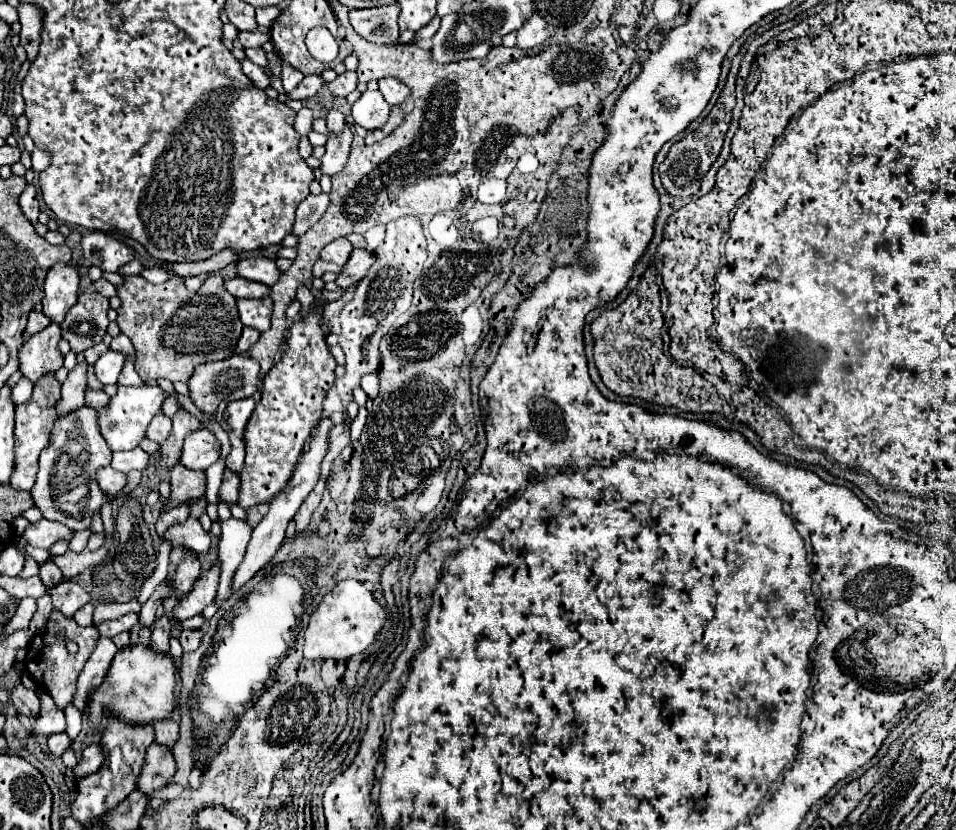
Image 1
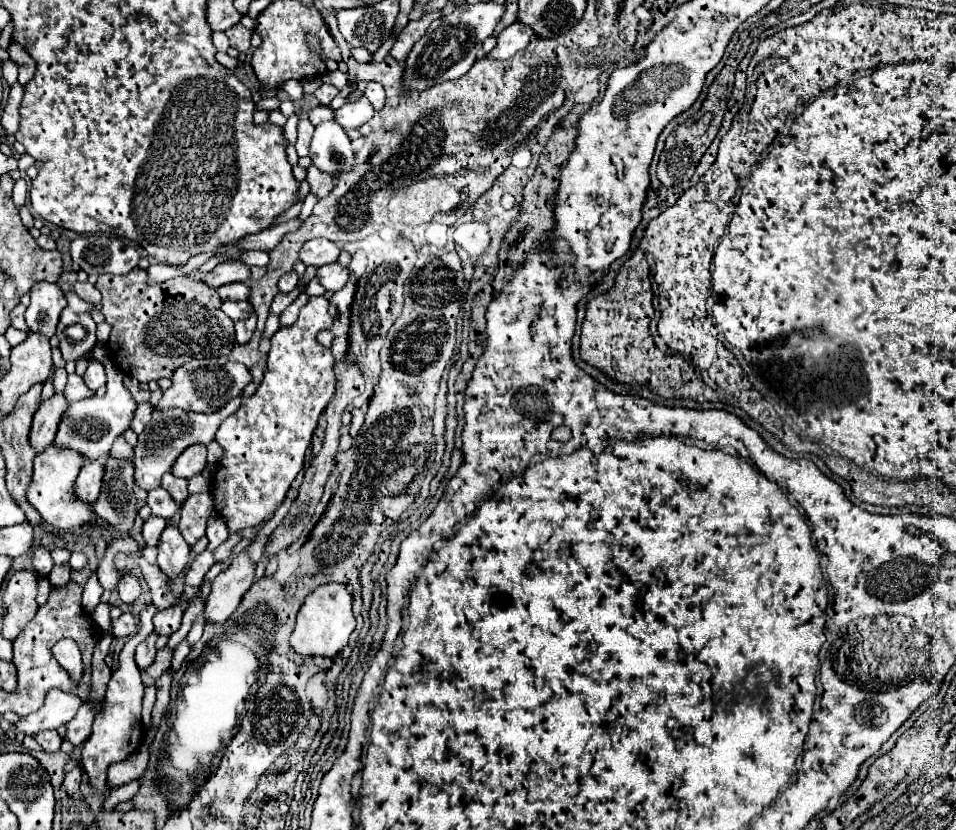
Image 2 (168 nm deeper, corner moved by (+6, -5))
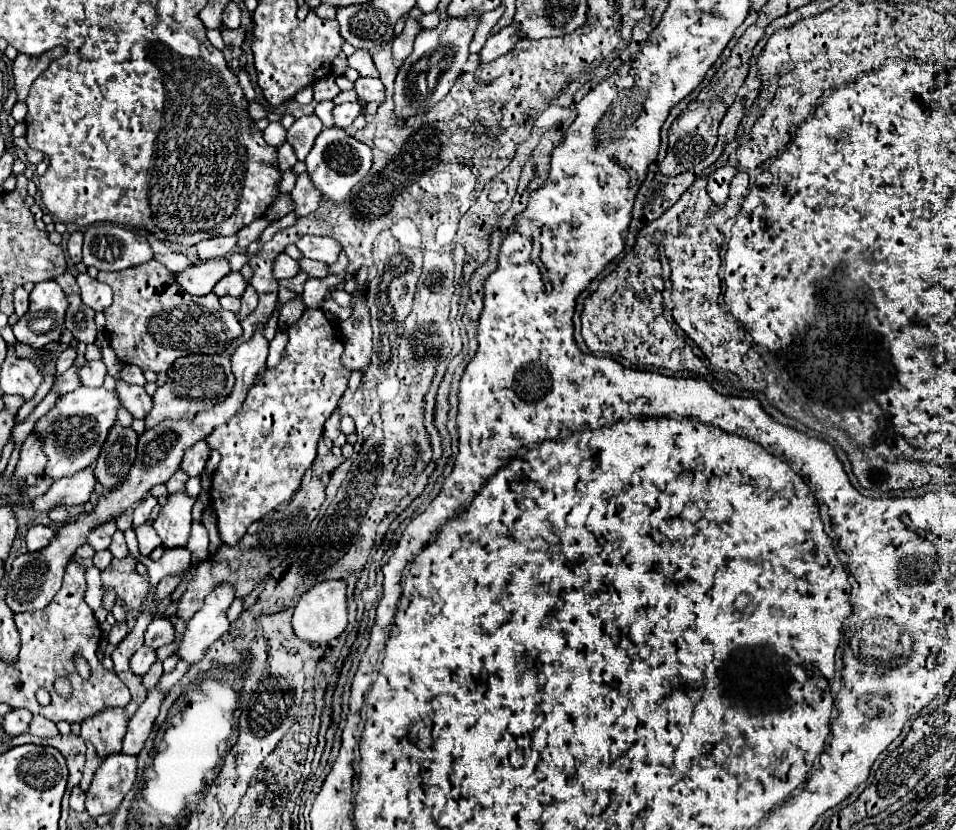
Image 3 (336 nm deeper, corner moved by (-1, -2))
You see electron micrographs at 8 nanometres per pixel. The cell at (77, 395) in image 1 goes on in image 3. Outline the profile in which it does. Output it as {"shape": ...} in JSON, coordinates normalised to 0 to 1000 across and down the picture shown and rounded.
{"shape":[[[32,520],[22,537],[22,552],[16,564],[16,573],[18,576],[28,576],[30,571],[43,573],[47,559],[49,559],[49,549],[45,547],[45,530],[37,520]]]}

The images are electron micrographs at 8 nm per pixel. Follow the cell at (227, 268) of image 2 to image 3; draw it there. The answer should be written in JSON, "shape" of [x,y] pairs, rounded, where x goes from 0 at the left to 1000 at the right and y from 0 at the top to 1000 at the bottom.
{"shape":[[[225,311],[219,316],[206,318],[202,323],[196,323],[194,328],[187,328],[185,340],[189,342],[189,347],[194,352],[204,354],[204,357],[214,357],[225,347],[229,335],[235,335],[235,330],[240,330],[240,328],[242,328],[240,313]]]}

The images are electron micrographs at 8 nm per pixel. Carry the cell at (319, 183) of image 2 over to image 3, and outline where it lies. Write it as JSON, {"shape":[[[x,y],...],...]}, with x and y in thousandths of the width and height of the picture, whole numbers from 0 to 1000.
{"shape":[[[321,207],[313,210],[304,236],[309,241],[309,255],[313,260],[321,260],[321,258],[329,255],[334,251],[336,239],[338,239],[334,234],[334,229],[329,229],[329,224],[325,224],[325,214],[321,214]]]}

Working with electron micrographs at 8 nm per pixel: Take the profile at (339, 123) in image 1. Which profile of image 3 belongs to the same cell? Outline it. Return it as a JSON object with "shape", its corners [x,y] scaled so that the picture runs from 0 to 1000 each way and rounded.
{"shape":[[[340,154],[332,169],[323,188],[319,190],[321,198],[321,210],[325,212],[327,222],[336,229],[340,239],[346,239],[348,243],[359,243],[367,227],[380,217],[380,212],[388,202],[388,178],[373,166],[365,164],[359,154]]]}

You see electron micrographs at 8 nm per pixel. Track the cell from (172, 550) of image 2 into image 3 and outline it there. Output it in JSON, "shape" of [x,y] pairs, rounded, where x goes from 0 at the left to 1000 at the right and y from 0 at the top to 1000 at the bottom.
{"shape":[[[194,593],[179,595],[175,600],[175,607],[168,612],[168,619],[160,629],[160,636],[164,639],[168,653],[173,660],[194,660],[200,636],[200,612],[204,602],[198,600]]]}

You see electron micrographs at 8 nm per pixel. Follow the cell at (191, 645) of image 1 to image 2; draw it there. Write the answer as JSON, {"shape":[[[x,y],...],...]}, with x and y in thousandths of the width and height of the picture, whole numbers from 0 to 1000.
{"shape":[[[165,782],[163,787],[163,794],[157,804],[153,804],[151,808],[159,816],[159,818],[165,818],[167,813],[172,813],[178,804],[178,796],[180,796],[180,784],[178,782]]]}

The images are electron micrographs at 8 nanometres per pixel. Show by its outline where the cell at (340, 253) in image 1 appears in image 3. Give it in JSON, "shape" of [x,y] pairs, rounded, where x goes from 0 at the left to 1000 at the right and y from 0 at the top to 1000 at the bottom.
{"shape":[[[317,284],[311,289],[311,299],[317,304],[319,311],[325,313],[334,313],[340,318],[348,318],[353,316],[355,306],[357,306],[357,296],[355,292],[350,292],[348,287],[336,287],[336,284]]]}

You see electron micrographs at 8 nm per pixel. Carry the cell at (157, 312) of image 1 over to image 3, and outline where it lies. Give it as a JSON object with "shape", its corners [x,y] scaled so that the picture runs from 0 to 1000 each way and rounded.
{"shape":[[[164,313],[152,316],[150,320],[133,323],[127,328],[104,328],[101,337],[110,340],[118,347],[118,366],[108,376],[112,383],[110,398],[114,402],[114,412],[116,412],[116,417],[118,417],[118,422],[127,436],[141,439],[150,448],[152,446],[175,448],[185,431],[198,429],[198,427],[235,424],[244,414],[244,410],[252,407],[252,402],[254,402],[248,378],[233,373],[229,369],[229,359],[223,352],[214,354],[214,357],[196,354],[183,340],[183,330],[179,325],[175,325],[171,318],[166,318]]]}

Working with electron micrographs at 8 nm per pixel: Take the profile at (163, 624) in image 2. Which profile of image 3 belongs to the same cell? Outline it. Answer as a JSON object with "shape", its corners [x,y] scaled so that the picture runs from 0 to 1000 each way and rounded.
{"shape":[[[164,742],[152,761],[152,776],[158,781],[168,781],[171,776],[179,776],[183,771],[183,757],[177,745]]]}

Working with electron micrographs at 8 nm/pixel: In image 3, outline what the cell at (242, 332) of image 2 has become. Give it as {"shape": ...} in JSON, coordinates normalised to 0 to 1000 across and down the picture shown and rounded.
{"shape":[[[260,345],[258,352],[252,357],[252,373],[250,373],[250,383],[258,383],[260,378],[265,378],[265,373],[269,371],[269,352]]]}

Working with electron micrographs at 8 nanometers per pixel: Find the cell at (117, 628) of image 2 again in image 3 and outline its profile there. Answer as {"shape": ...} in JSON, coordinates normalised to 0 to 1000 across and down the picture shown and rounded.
{"shape":[[[120,749],[118,752],[118,759],[116,759],[116,764],[114,764],[114,776],[116,778],[122,778],[131,766],[133,766],[133,761],[135,761],[135,757],[133,757],[133,752],[131,749]]]}

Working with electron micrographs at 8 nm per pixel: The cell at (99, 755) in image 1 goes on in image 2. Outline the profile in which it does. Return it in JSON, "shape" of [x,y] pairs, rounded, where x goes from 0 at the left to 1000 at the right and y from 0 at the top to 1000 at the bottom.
{"shape":[[[77,924],[75,929],[71,929],[71,934],[69,934],[69,939],[67,939],[67,951],[69,951],[69,958],[71,958],[71,960],[75,960],[75,958],[82,955],[84,934],[86,934],[84,924]]]}

